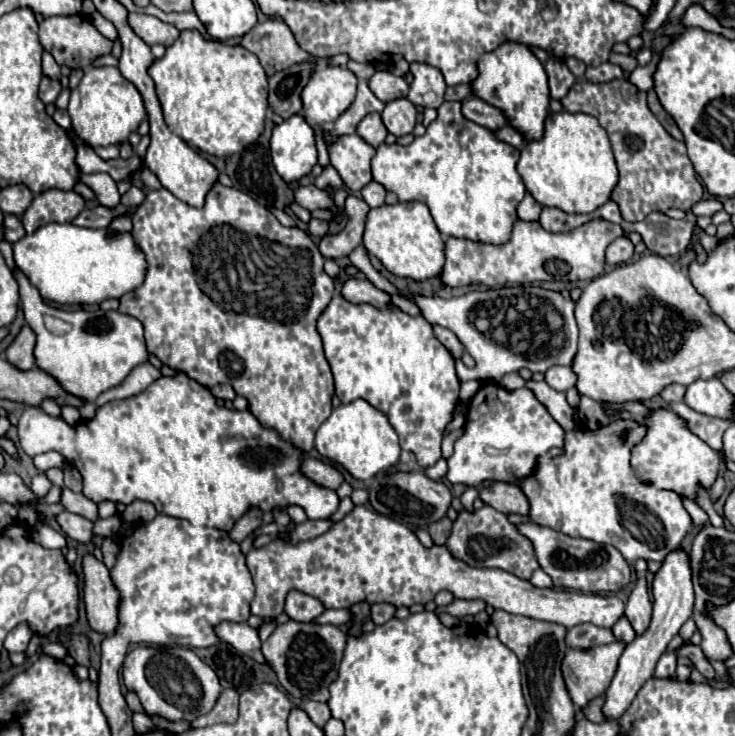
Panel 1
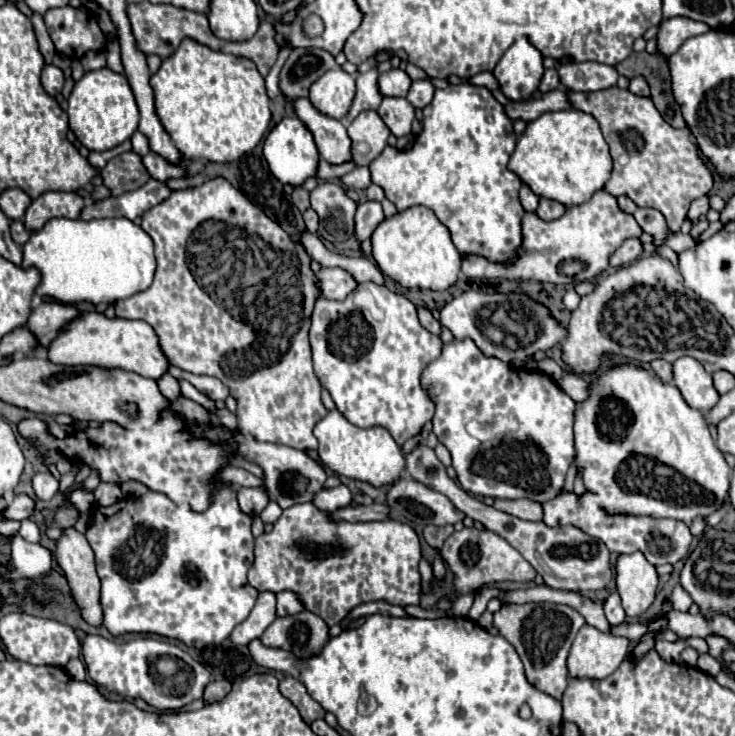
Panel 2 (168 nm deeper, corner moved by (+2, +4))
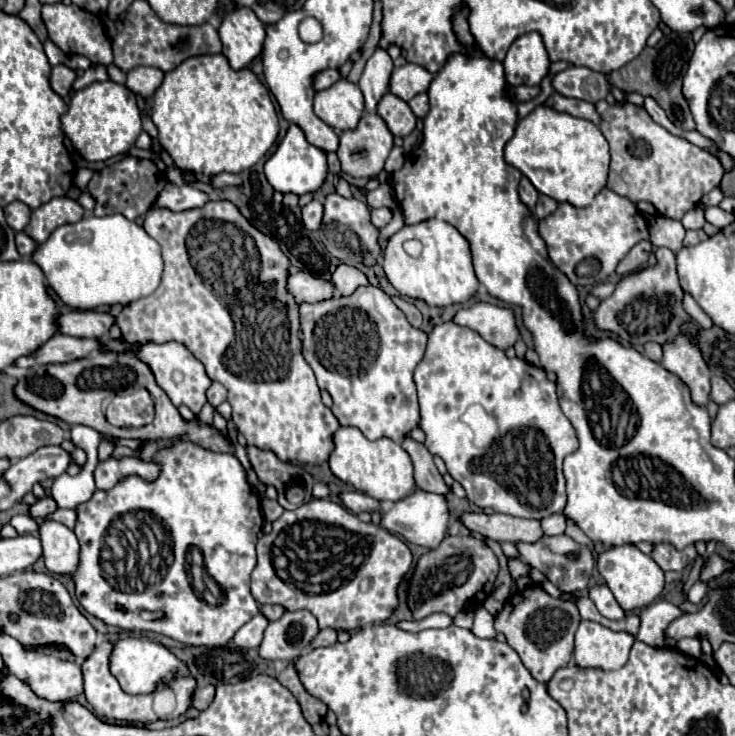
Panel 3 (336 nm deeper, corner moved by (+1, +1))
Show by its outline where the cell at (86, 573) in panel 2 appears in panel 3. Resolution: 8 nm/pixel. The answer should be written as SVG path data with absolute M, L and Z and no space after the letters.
M35 519L39 525L39 539L43 545L43 559L51 573L73 573L79 563L79 541L75 533L63 523L49 519Z

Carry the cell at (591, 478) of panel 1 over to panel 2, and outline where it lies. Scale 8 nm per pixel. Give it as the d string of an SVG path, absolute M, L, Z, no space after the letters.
M562 490L558 498L544 502L542 510L542 522L546 526L578 526L582 532L602 540L612 554L620 556L642 552L650 564L676 564L688 554L692 542L690 528L684 522L672 518L626 518L626 514L606 514L598 502L598 494L590 494L588 490L584 494Z

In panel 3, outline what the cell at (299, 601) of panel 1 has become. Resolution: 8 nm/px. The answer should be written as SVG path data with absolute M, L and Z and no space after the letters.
M261 605L259 609L261 609L261 615L267 617L267 621L277 621L285 613L281 605Z

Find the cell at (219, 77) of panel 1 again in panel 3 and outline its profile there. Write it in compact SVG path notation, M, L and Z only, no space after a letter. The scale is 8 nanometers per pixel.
M223 55L191 57L171 73L165 73L161 87L155 91L153 97L151 119L159 131L157 139L161 147L171 155L175 165L179 169L205 173L209 177L219 175L223 171L241 173L253 167L259 159L267 155L279 135L277 113L265 85L249 69L233 71L227 57Z

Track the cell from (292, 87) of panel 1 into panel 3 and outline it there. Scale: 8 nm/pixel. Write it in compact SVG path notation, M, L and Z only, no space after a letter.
M327 69L323 73L319 73L315 77L315 91L323 91L323 89L329 89L333 83L337 83L341 77L341 73L337 73L335 69Z

